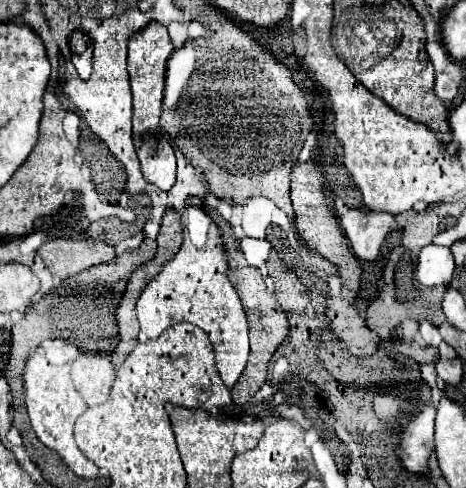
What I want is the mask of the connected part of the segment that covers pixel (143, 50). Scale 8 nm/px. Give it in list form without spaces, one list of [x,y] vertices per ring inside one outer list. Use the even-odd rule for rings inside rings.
[[[151,21],[145,29],[131,35],[128,42],[127,69],[131,75],[131,91],[133,91],[133,141],[137,149],[137,157],[141,161],[143,177],[159,187],[161,191],[169,191],[175,185],[175,151],[171,143],[161,141],[161,99],[163,99],[163,85],[165,85],[165,65],[169,55],[173,53],[173,43],[167,35],[167,27]]]

